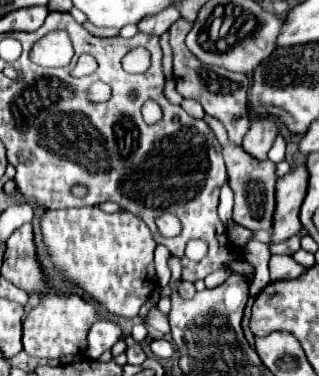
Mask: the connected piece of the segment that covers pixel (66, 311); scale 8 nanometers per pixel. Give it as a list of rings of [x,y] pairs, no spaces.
[[[45,295],[43,303],[35,307],[23,321],[23,349],[31,357],[41,359],[55,359],[65,353],[83,353],[85,351],[85,337],[89,325],[99,321],[95,307],[89,301],[83,301],[79,295]]]

